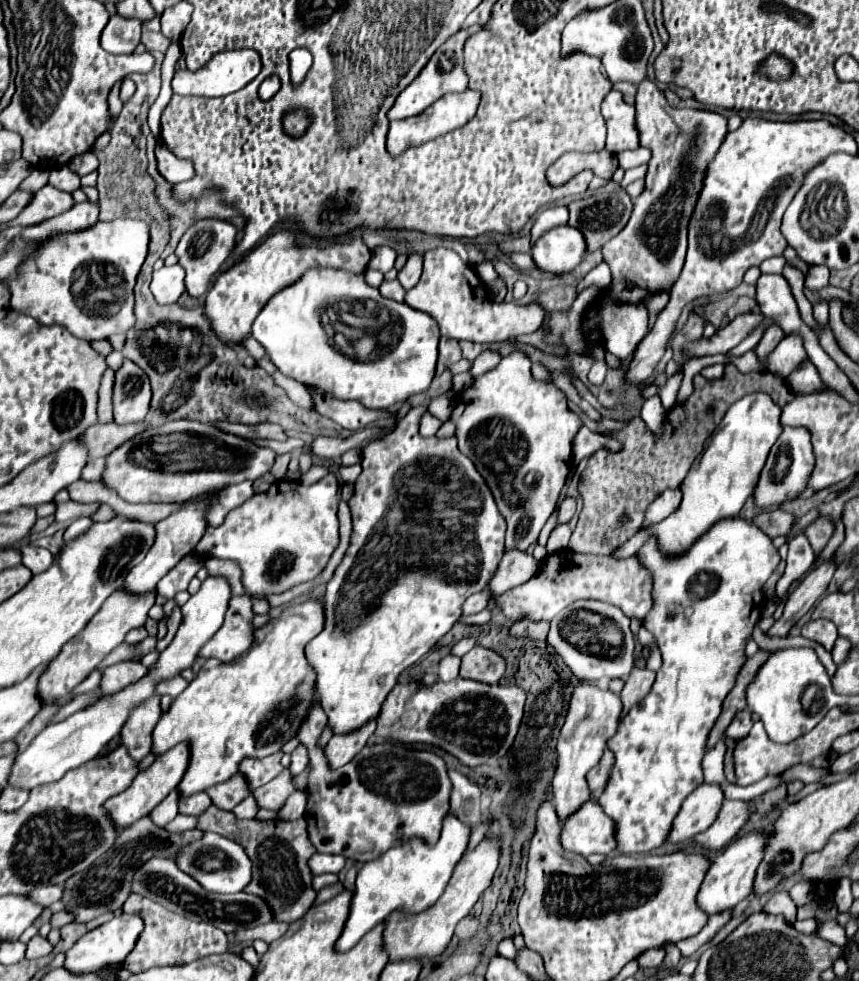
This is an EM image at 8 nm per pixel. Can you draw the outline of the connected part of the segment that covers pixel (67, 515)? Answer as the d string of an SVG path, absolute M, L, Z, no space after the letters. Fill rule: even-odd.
M66 501L66 503L58 503L56 505L56 521L66 523L66 521L74 521L78 517L92 517L98 509L102 507L102 503L74 503L74 501Z

